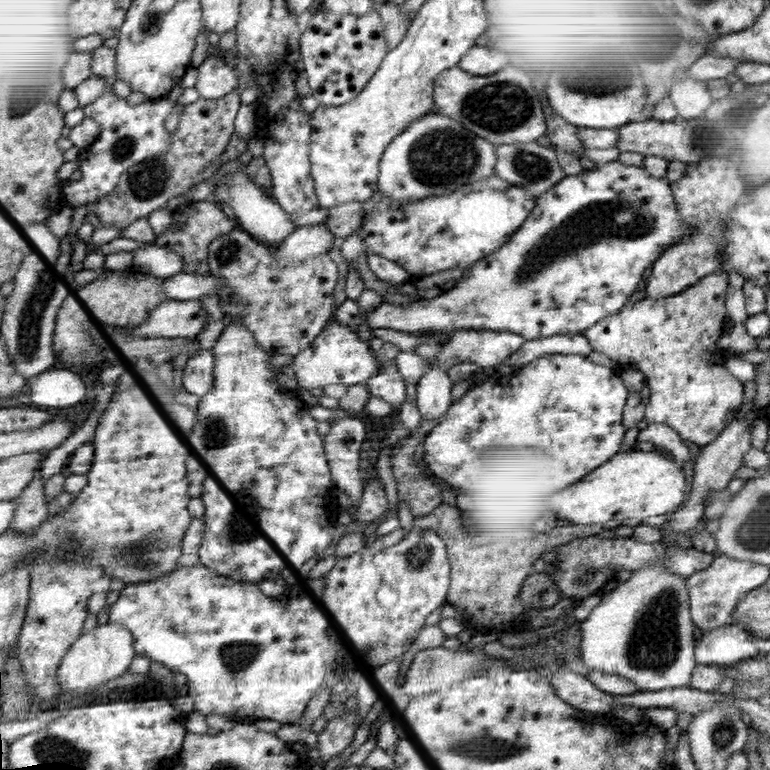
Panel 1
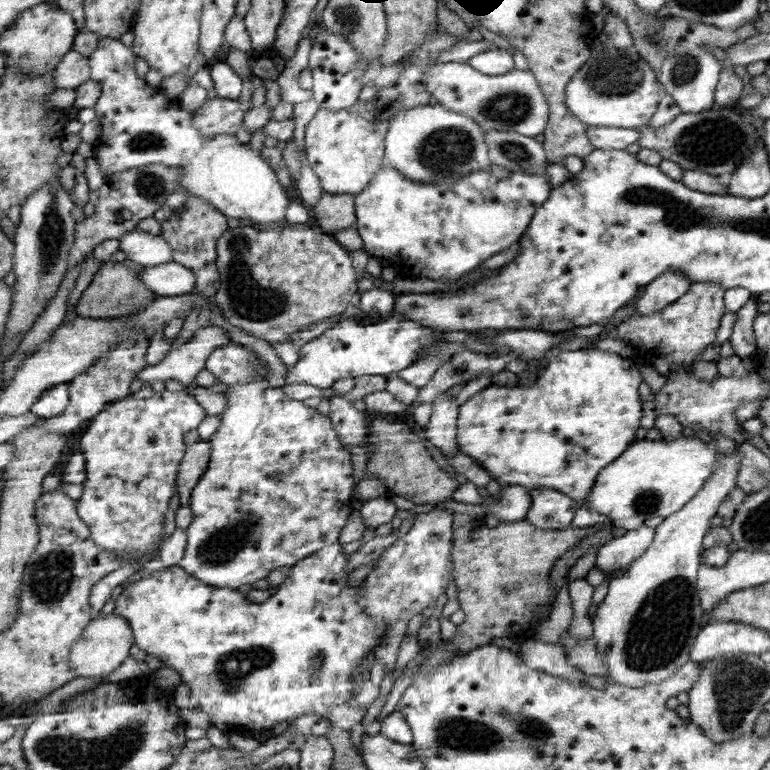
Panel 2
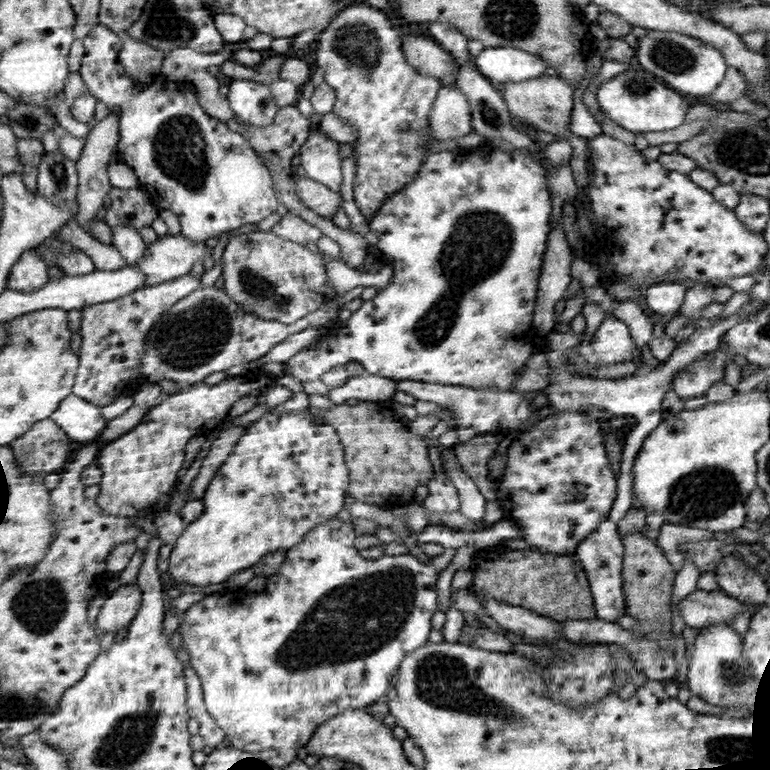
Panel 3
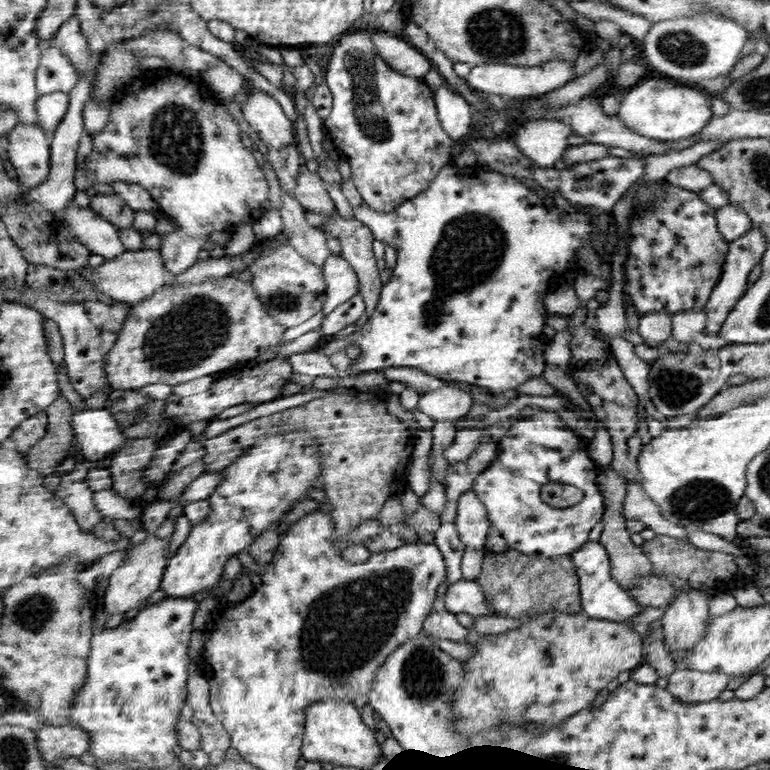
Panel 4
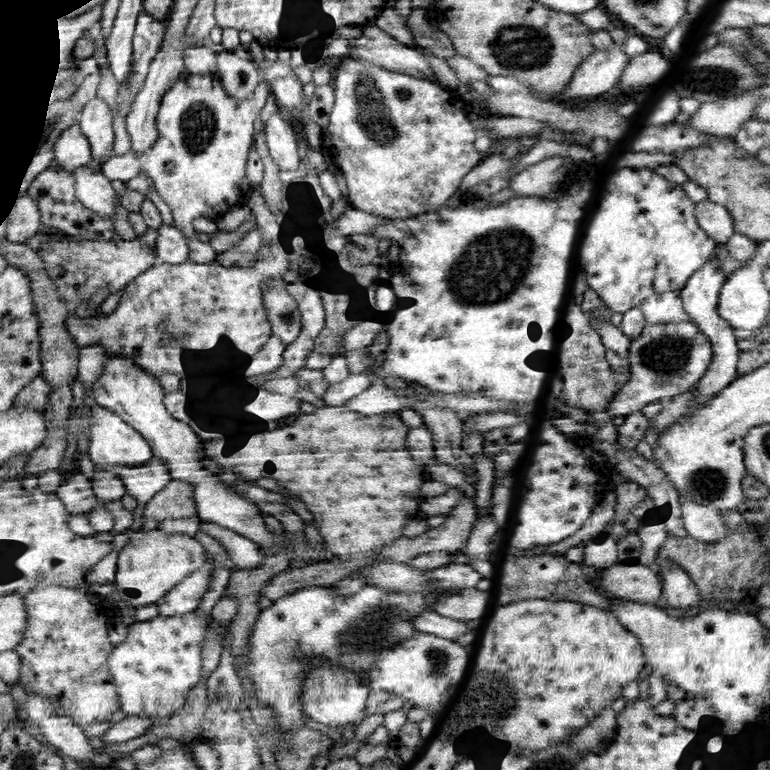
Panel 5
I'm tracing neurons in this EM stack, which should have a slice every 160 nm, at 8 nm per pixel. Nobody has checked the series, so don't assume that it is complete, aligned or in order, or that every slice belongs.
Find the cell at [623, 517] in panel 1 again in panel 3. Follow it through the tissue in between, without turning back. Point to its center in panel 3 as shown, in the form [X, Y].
[698, 469]

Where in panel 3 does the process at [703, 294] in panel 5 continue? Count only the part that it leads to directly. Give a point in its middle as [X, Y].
[753, 210]

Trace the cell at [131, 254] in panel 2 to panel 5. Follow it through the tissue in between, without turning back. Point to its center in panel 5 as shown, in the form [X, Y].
[92, 189]

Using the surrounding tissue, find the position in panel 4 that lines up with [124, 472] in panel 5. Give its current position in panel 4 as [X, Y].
[125, 468]

